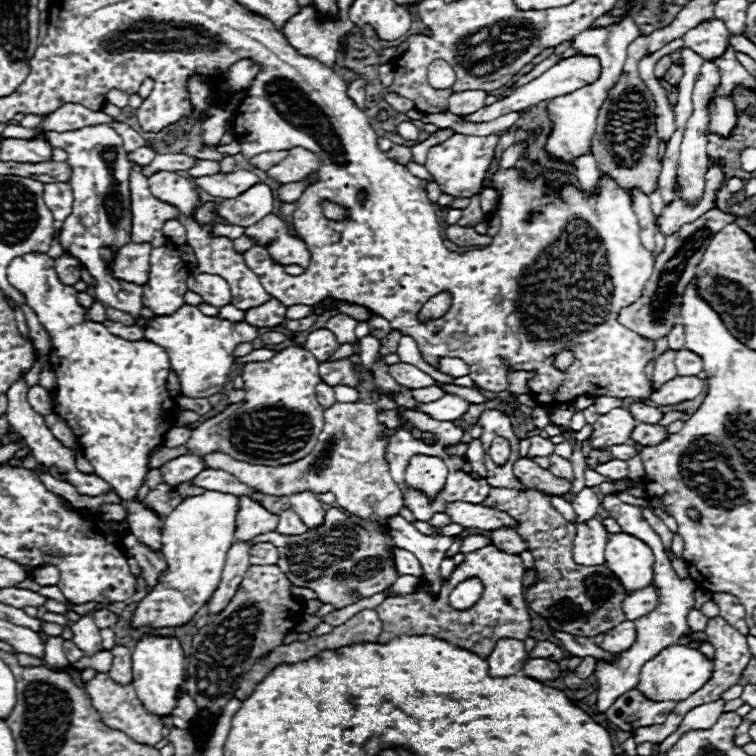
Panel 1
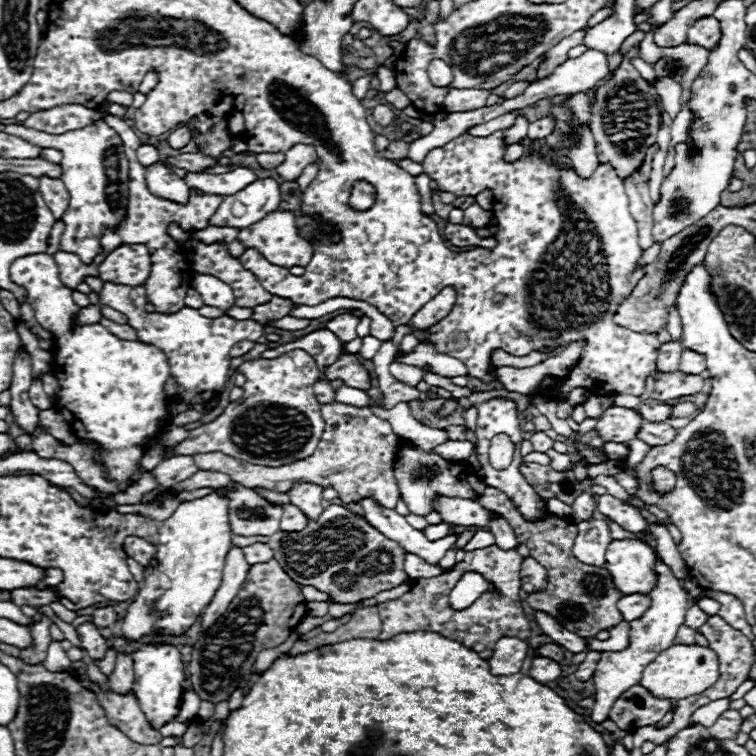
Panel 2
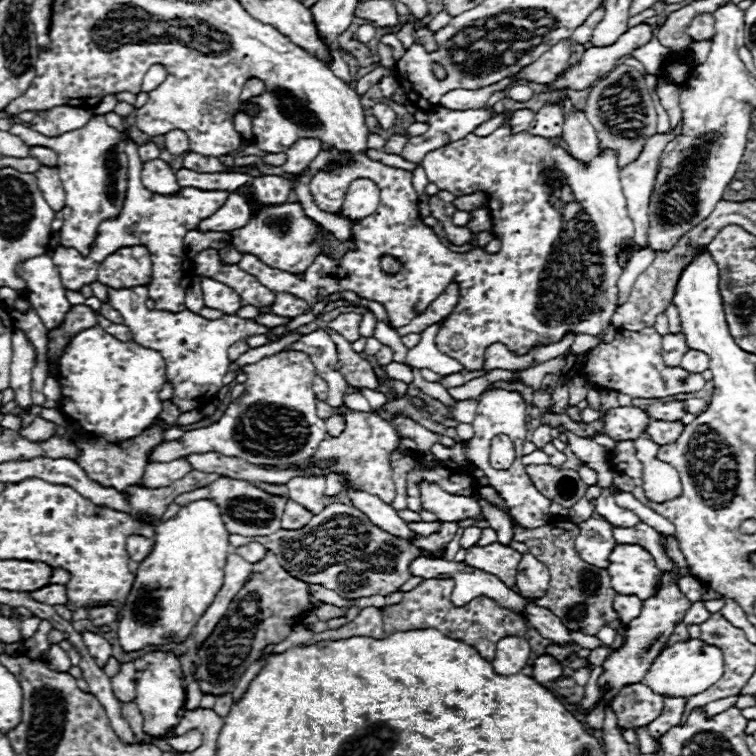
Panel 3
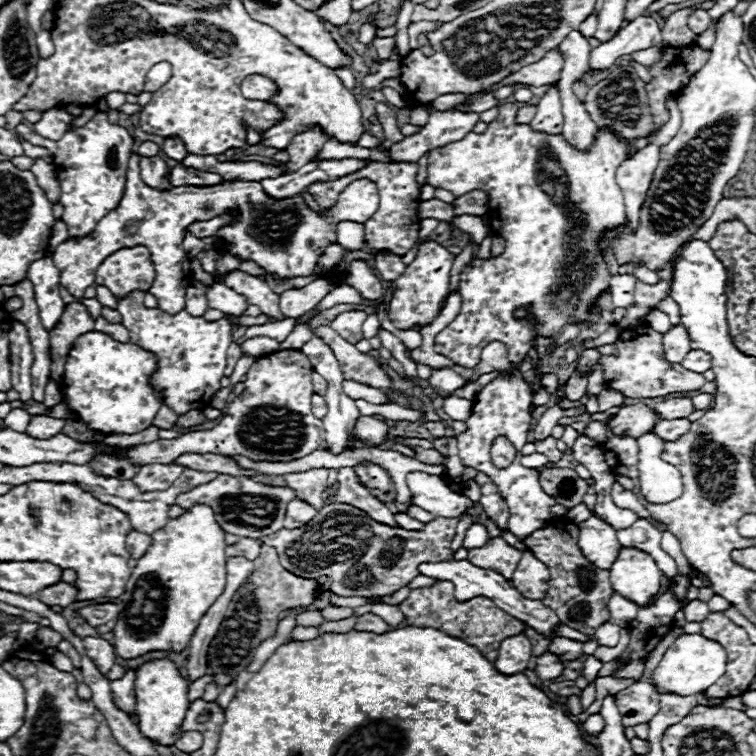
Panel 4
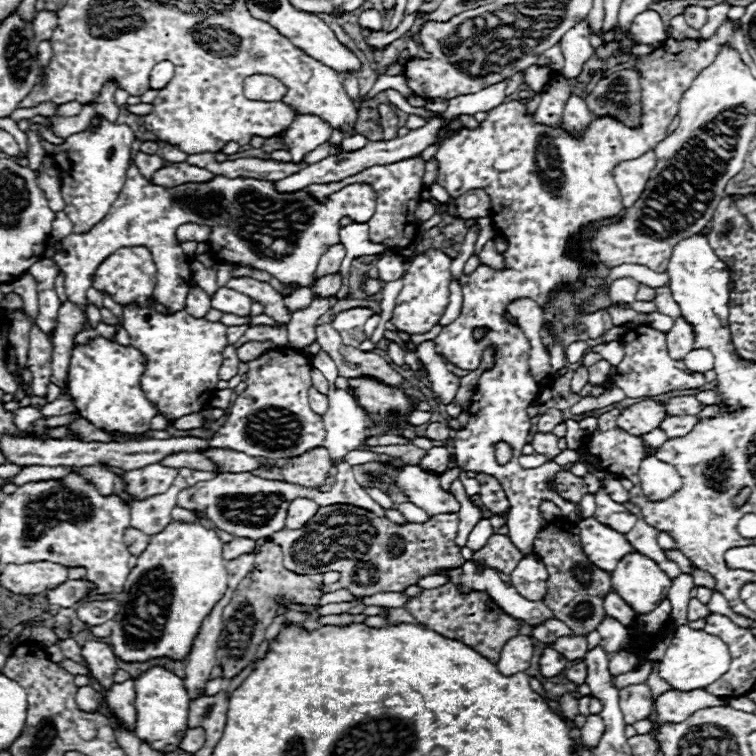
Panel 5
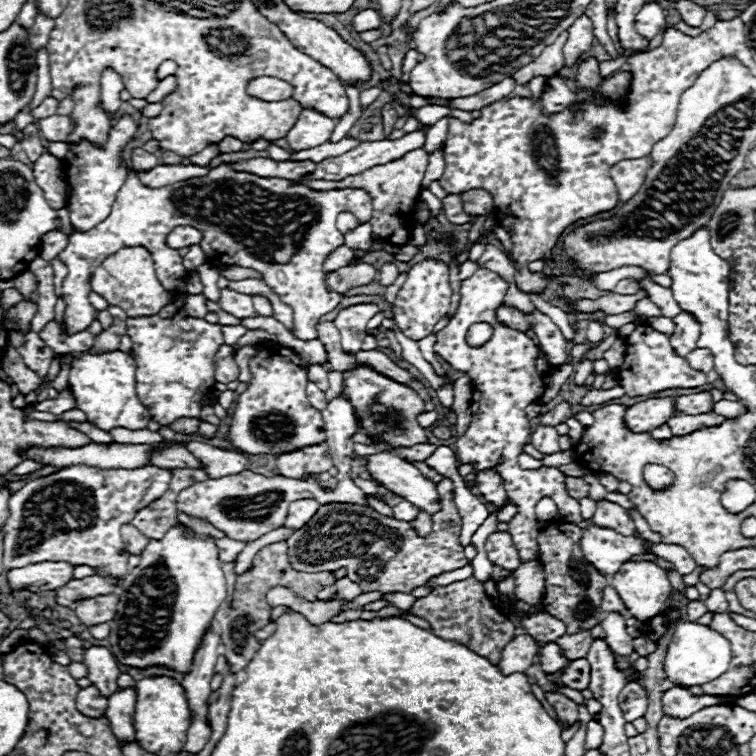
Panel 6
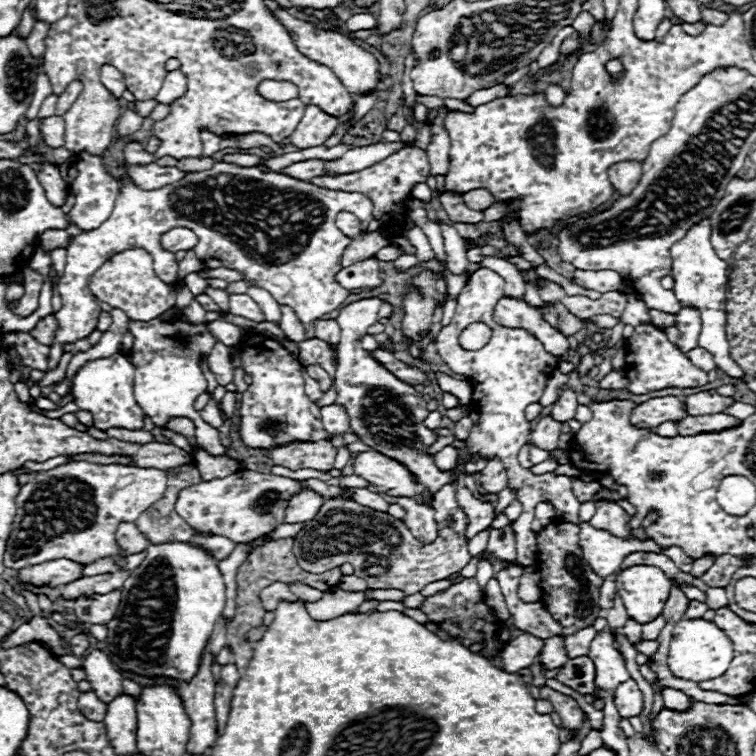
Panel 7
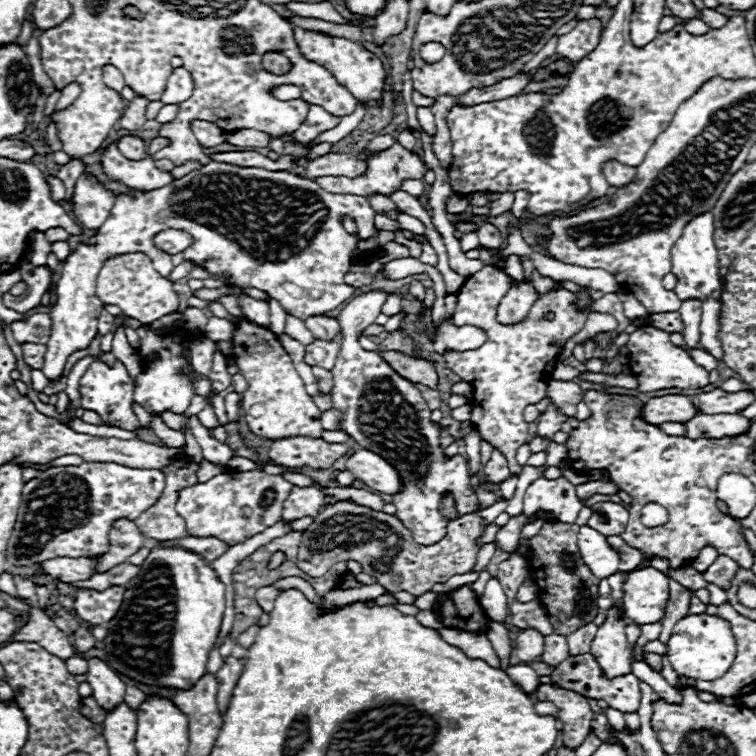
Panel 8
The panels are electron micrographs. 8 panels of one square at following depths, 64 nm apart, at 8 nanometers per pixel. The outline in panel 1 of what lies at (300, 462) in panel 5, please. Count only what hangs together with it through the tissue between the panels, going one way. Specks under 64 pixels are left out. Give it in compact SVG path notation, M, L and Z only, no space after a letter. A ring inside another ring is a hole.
M302 492L302 494L290 496L290 506L304 520L306 528L318 528L324 522L326 510L324 510L322 502L316 500L316 494L312 494L312 492Z

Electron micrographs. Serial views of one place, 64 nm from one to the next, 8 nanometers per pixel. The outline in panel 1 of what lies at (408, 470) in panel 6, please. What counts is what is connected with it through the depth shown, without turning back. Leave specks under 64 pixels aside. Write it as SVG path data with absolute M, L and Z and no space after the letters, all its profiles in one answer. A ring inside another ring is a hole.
M454 502L448 504L446 514L452 518L454 524L460 524L464 528L478 528L478 530L496 530L502 526L518 528L516 520L508 516L506 512L500 512L496 508L488 508L482 504L468 504L468 502Z

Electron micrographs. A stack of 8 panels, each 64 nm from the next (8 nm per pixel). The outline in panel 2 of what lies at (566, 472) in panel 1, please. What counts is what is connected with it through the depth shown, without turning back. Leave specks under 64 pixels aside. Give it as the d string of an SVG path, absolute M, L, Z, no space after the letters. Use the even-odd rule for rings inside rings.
M548 450L548 456L550 456L552 470L556 470L556 472L566 472L568 470L568 466L570 466L568 454L558 454L556 450Z

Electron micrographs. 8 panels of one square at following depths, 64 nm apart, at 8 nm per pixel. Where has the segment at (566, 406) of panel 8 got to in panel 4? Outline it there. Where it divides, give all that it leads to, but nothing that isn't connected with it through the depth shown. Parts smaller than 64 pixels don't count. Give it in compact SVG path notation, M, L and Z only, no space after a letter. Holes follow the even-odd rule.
M552 406L546 410L546 414L538 420L534 428L534 440L544 440L544 436L550 436L552 428L558 424L558 418L566 416L566 410L560 406Z

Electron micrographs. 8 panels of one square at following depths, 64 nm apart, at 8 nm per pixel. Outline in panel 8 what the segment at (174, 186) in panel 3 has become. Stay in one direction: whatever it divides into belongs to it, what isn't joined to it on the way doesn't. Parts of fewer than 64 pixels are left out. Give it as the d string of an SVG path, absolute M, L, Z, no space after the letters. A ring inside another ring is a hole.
M124 136L118 142L118 150L122 152L122 156L128 156L130 160L150 158L150 154L146 152L146 144L140 138L136 138L136 136Z

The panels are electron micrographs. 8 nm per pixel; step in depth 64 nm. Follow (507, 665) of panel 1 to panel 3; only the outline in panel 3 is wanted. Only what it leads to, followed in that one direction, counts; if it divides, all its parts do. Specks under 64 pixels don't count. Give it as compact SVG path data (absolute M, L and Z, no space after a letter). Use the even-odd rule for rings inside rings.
M506 636L496 644L496 656L492 660L496 674L518 674L530 656L530 644L526 638Z

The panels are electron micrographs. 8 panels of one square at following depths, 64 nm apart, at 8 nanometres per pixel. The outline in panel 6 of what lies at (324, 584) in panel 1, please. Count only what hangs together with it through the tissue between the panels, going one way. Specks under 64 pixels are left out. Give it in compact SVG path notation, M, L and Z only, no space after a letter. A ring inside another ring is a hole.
M444 478L438 484L438 494L442 498L442 510L432 515L432 532L428 536L418 536L410 522L388 518L372 510L370 506L358 504L324 504L312 516L312 520L296 530L292 536L284 538L288 544L288 562L298 572L332 572L346 568L346 578L360 586L362 592L410 592L412 588L424 586L426 580L442 572L450 572L468 564L464 548L458 542L460 536L460 514L452 502L452 480Z

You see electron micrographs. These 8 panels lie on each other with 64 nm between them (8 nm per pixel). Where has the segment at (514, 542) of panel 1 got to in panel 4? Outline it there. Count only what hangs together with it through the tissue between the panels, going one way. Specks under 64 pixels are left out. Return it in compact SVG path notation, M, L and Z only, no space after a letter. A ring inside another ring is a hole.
M480 472L474 476L474 480L476 480L476 484L482 488L482 498L478 500L478 504L484 508L484 514L486 514L500 530L508 530L508 518L510 518L508 506L506 506L504 498L500 496L496 484L494 484L488 476L484 476L484 474L480 474Z

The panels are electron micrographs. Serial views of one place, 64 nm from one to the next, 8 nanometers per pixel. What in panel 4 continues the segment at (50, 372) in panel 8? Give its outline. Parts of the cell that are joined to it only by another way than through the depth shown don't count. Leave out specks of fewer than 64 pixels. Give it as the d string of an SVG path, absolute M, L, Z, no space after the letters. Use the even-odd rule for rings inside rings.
M136 152L130 154L128 162L128 180L124 198L120 200L120 206L112 210L96 230L80 240L66 240L62 242L54 252L52 260L56 260L56 266L60 268L62 286L74 294L76 298L84 296L84 290L94 284L96 268L108 258L112 252L124 246L146 246L152 252L156 277L152 288L148 290L156 300L158 308L176 314L178 310L184 310L184 296L186 288L192 282L190 274L190 258L182 250L184 240L184 228L192 222L210 220L216 214L222 214L228 208L240 208L240 220L232 226L220 228L216 234L222 238L222 248L230 254L240 256L242 260L250 258L268 272L276 272L282 278L296 278L296 276L310 276L318 258L324 254L326 246L336 242L336 224L342 220L350 222L364 222L368 220L376 208L378 208L378 188L370 180L356 180L344 188L344 192L338 198L338 204L330 210L326 210L326 218L316 216L308 210L306 202L296 198L284 198L284 200L272 200L264 194L258 182L236 182L236 184L218 184L218 186L178 186L170 190L156 190L142 182L140 178L140 156ZM300 324L290 332L290 336L282 344L278 344L278 350L298 350L310 336L312 332L308 330L308 324Z

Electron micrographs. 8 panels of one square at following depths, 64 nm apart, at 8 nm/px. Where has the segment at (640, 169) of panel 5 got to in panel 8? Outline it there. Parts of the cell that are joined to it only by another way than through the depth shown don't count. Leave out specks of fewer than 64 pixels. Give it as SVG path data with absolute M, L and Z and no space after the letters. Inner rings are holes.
M610 160L604 164L604 176L610 182L610 186L620 188L624 184L630 184L636 178L636 166L624 166L616 160Z

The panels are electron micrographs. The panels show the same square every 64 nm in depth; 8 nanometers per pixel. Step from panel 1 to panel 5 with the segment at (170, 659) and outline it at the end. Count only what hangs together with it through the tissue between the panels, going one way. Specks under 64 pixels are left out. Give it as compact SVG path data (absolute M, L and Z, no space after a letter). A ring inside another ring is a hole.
M152 666L144 674L140 674L134 680L134 684L136 684L136 714L138 714L136 736L140 740L146 740L154 750L160 750L160 752L176 750L188 728L186 720L188 720L190 696L184 688L184 680L178 678L174 672L166 670L164 666ZM182 720L184 720L184 728L182 728Z

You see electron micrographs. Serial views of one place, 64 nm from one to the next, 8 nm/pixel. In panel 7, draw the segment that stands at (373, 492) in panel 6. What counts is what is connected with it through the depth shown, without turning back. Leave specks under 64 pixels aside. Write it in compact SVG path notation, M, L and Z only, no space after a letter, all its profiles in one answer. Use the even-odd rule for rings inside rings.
M355 474L350 476L341 476L339 478L339 481L340 481L339 483L340 487L368 488L370 486L367 480Z

